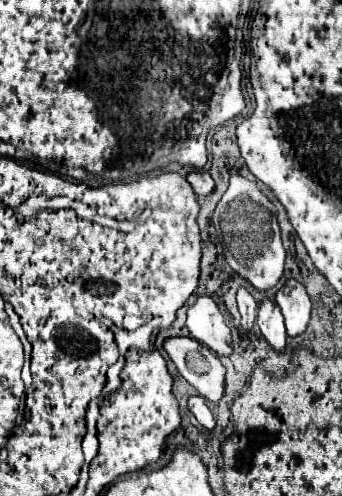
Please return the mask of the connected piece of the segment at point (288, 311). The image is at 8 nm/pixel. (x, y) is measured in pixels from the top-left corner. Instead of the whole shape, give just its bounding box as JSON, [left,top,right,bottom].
[275,279,313,337]

